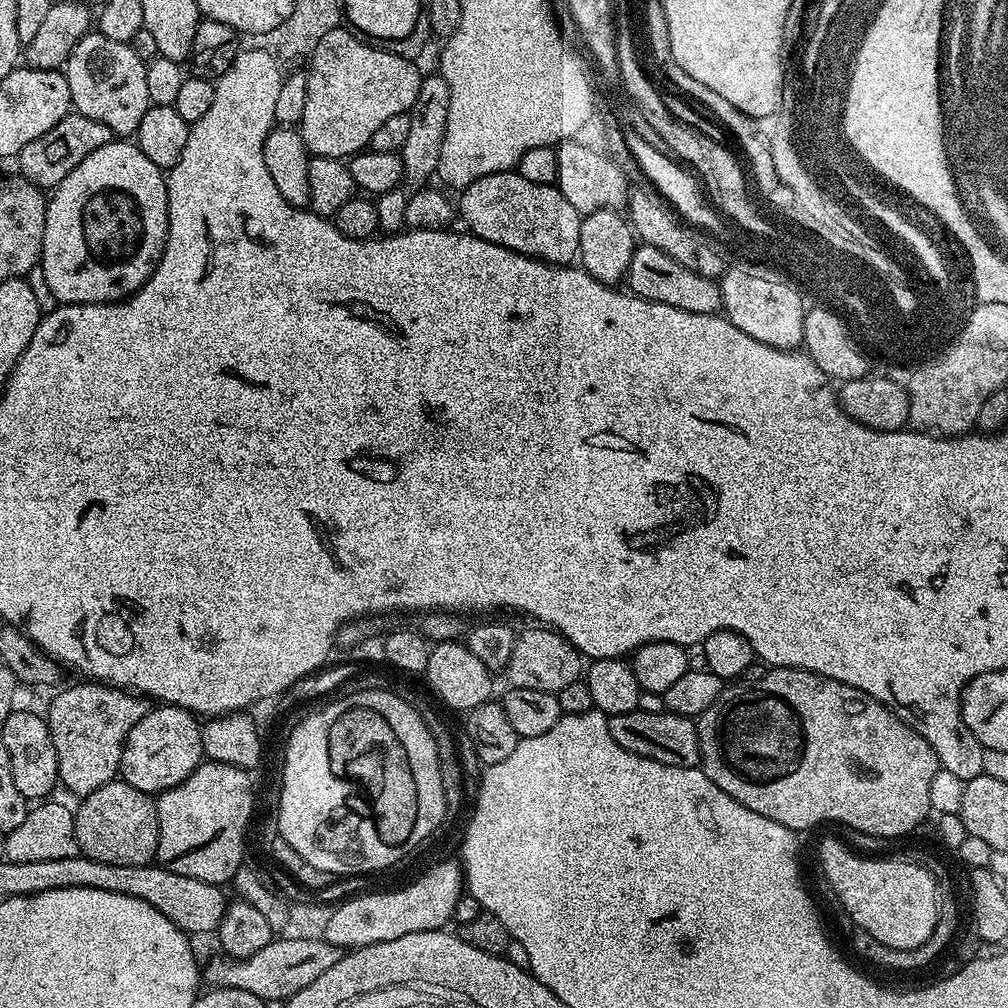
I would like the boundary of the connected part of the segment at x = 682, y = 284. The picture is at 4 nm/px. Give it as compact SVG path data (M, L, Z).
M640 244L634 250L626 273L626 288L633 296L662 302L666 306L674 306L678 310L690 310L694 314L715 316L724 307L720 285L717 281L702 278L698 274L694 274L694 270L686 270L686 266L682 266L682 262L674 262L674 258L670 258L670 254L662 254L662 250L654 250L654 246L649 244Z

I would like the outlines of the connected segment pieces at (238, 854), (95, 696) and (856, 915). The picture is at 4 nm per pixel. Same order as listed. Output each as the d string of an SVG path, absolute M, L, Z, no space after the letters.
M208 760L202 762L190 774L190 778L186 778L178 786L174 786L170 790L159 793L155 797L157 816L158 816L158 830L160 837L158 838L158 846L155 857L155 863L166 870L174 870L174 874L186 874L186 878L198 878L198 882L210 882L211 884L218 884L221 886L235 881L236 871L245 863L244 860L244 831L248 828L248 819L252 816L252 780L247 771L243 768L235 768L229 764L220 764L216 760Z
M80 682L73 688L61 687L48 704L48 729L58 754L59 783L76 798L83 798L100 786L117 779L126 738L150 707L145 697L123 688L99 682Z
M832 836L820 844L820 868L845 914L859 931L870 934L882 946L898 950L922 946L934 934L936 919L940 917L937 879L923 865L910 859L867 860L867 855L857 854L847 846Z

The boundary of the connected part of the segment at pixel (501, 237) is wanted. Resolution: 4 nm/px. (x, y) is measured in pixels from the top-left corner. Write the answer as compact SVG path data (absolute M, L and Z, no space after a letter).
M519 170L486 174L470 186L466 186L460 193L458 200L458 216L464 219L463 227L473 236L482 238L486 242L494 242L503 248L511 248L514 252L521 252L531 260L544 260L547 264L571 265L577 259L580 250L580 222L582 213L574 210L570 202L561 194L556 184L539 184L530 182L530 178L522 178Z

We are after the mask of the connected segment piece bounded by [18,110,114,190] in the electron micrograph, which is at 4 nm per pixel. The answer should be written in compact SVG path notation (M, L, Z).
M73 110L66 118L62 118L62 122L58 122L58 126L54 126L54 130L46 130L42 138L34 138L34 142L26 142L26 146L22 146L18 157L19 175L31 184L38 185L41 190L54 189L62 182L62 178L66 178L66 174L70 174L70 170L74 170L74 166L78 166L78 162L82 162L82 158L94 154L94 150L102 150L102 146L111 144L113 139L114 134L106 126L102 126L102 122L94 122L94 118L86 118L81 112Z

